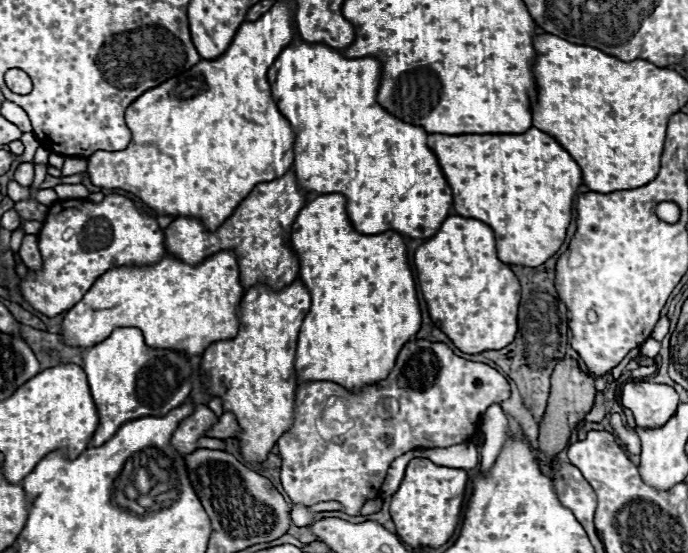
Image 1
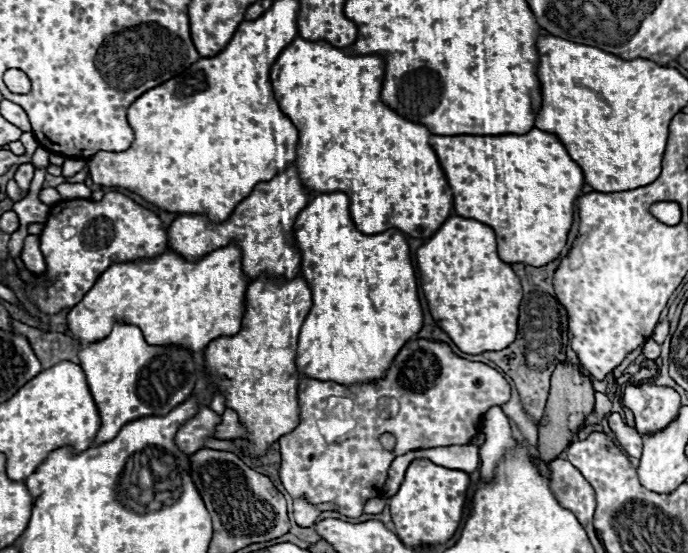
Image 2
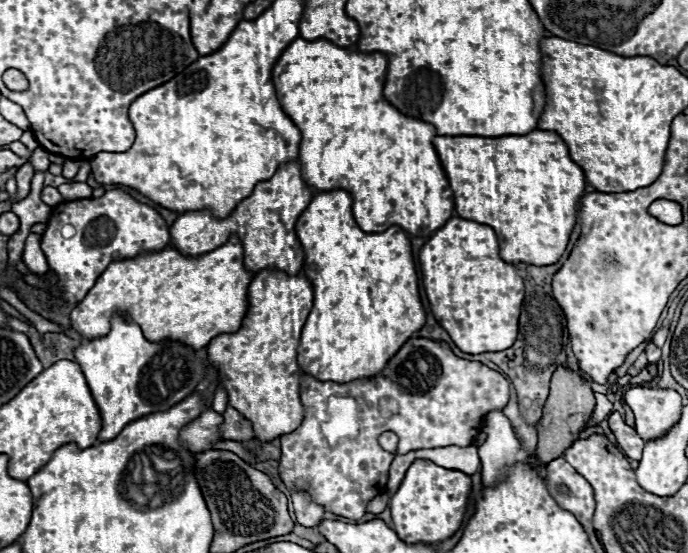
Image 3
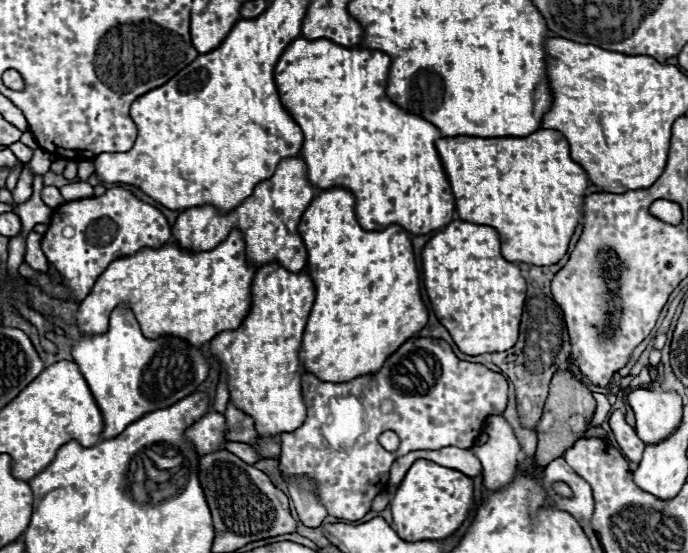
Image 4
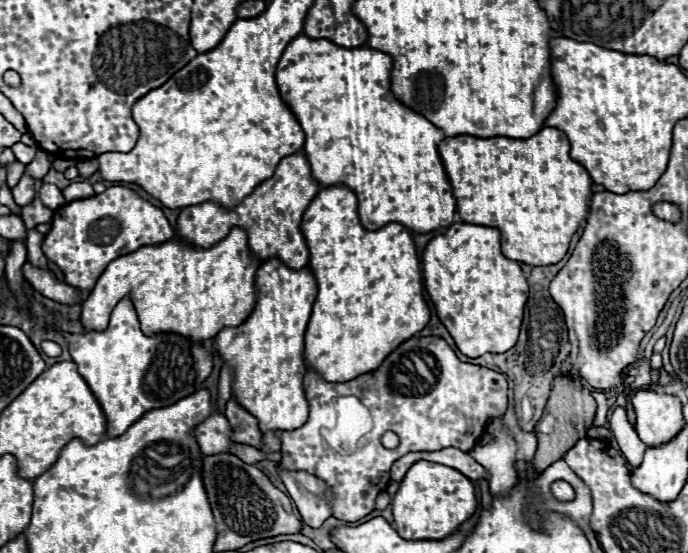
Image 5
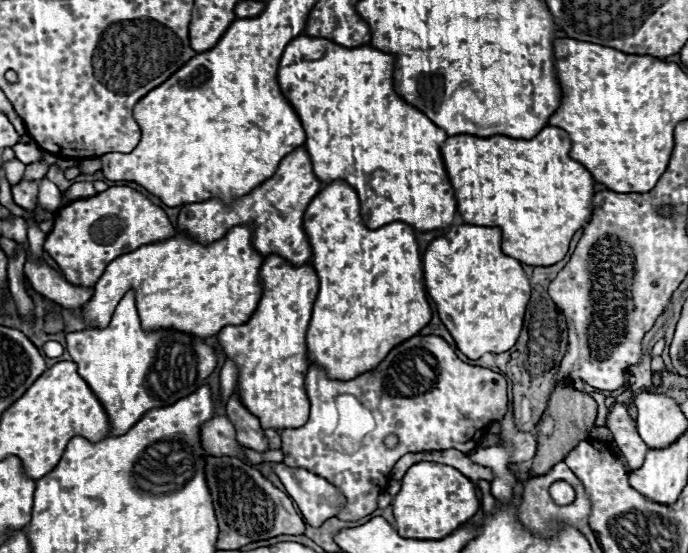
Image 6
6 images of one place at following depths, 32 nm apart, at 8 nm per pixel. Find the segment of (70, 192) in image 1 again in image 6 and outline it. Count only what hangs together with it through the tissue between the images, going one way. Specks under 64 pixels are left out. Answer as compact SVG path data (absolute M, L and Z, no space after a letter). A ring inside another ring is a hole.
M74 182L74 184L64 192L64 196L66 196L68 200L82 200L82 198L94 196L94 194L96 194L96 190L92 188L92 182Z

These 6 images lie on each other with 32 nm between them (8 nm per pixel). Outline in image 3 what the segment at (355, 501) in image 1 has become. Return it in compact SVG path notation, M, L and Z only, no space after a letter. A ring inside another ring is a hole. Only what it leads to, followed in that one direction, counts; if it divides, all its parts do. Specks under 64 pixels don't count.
M410 338L388 362L380 376L368 380L356 380L350 384L336 384L336 382L320 382L314 376L300 378L300 402L304 406L304 420L302 424L290 432L280 436L282 444L282 458L280 458L280 478L290 492L308 492L312 502L326 506L330 512L340 514L350 520L358 520L364 516L364 510L372 498L382 494L388 468L396 454L406 454L410 450L422 448L442 448L442 446L470 446L472 438L480 432L480 424L484 416L494 408L504 408L510 398L510 384L508 380L480 364L458 358L446 342L428 340L428 338ZM330 396L352 396L360 408L360 430L358 436L342 442L338 446L330 446L320 432L320 422L328 420L326 404ZM382 432L394 432L398 436L396 452L386 452L378 444L378 436Z

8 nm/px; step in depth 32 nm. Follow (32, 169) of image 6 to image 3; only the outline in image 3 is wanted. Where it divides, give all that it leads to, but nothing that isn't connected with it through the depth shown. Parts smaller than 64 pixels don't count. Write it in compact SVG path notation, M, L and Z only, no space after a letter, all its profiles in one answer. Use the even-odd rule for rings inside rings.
M36 148L30 156L30 164L34 166L34 170L40 170L40 172L46 172L48 166L50 166L50 160L48 160L48 152L44 148Z

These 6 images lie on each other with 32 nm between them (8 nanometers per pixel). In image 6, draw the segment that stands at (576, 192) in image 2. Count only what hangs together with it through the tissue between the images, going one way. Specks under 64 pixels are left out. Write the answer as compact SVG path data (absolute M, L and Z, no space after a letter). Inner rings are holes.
M556 126L542 128L530 140L508 136L478 138L468 134L446 138L440 150L464 222L474 226L498 226L502 230L502 252L522 264L550 266L560 262L568 252L574 232L590 220L590 200L594 196L594 178L582 164L570 158L570 146L570 136Z

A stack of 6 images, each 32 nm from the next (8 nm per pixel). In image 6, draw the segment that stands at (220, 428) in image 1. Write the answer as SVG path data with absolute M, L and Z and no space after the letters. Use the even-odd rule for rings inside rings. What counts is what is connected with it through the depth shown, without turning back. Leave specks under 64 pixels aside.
M232 394L228 404L226 404L226 418L234 424L236 428L236 440L246 446L252 448L256 452L266 452L268 450L268 442L264 436L264 430L260 428L260 422L254 414L250 414L242 402L238 400L238 394Z

